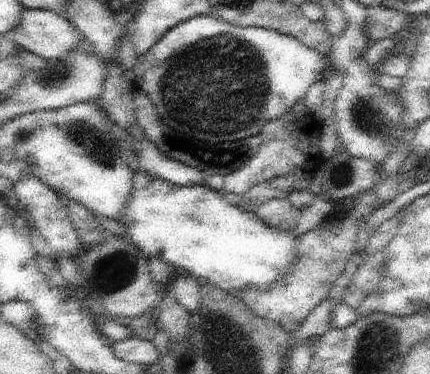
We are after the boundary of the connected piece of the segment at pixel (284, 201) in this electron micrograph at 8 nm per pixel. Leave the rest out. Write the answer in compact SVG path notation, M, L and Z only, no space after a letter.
M272 198L258 207L255 214L271 228L291 232L301 213L288 198Z

